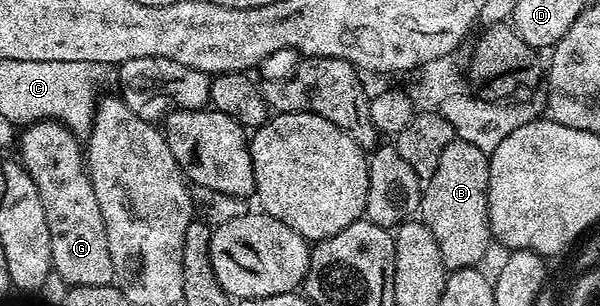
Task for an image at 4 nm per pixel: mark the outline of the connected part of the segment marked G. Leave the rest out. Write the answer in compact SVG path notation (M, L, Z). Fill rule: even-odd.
M37 120L19 133L19 163L34 178L50 226L52 267L71 286L102 286L113 283L114 264L107 246L106 225L95 197L86 167L86 152L81 137L57 120Z

